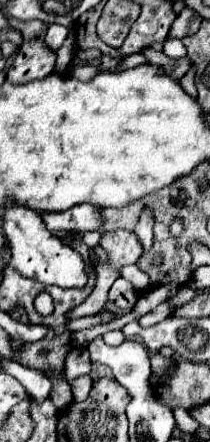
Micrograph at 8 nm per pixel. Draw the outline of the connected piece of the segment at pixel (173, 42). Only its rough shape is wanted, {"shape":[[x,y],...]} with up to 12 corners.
{"shape":[[167,39],[163,52],[172,59],[186,56],[179,39]]}

